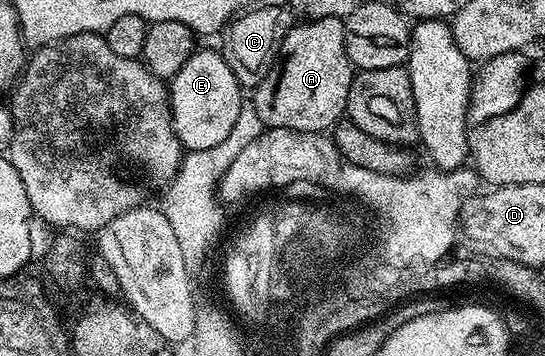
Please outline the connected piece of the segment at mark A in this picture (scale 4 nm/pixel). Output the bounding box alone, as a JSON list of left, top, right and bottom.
[253,16,353,133]

